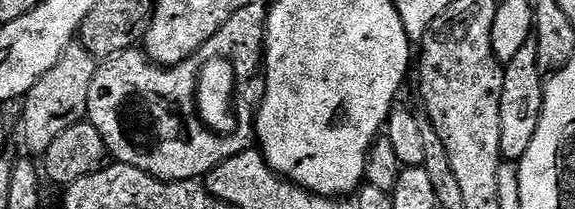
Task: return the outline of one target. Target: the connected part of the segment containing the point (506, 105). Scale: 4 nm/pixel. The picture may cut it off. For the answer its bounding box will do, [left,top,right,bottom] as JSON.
[499,42,546,161]

